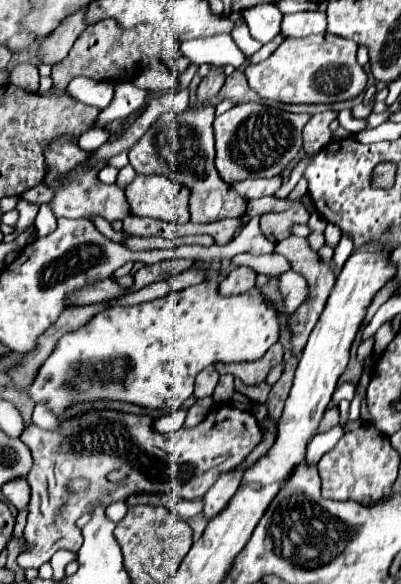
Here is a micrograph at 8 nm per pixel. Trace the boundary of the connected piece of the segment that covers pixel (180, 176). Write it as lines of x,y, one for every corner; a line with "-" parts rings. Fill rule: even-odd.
215,105
187,107
183,113
161,113
149,131
129,149
129,161
141,175
163,175
181,185
191,185
189,209
193,223
211,223
227,217
241,217
247,201
219,177
215,169
215,139
213,139

